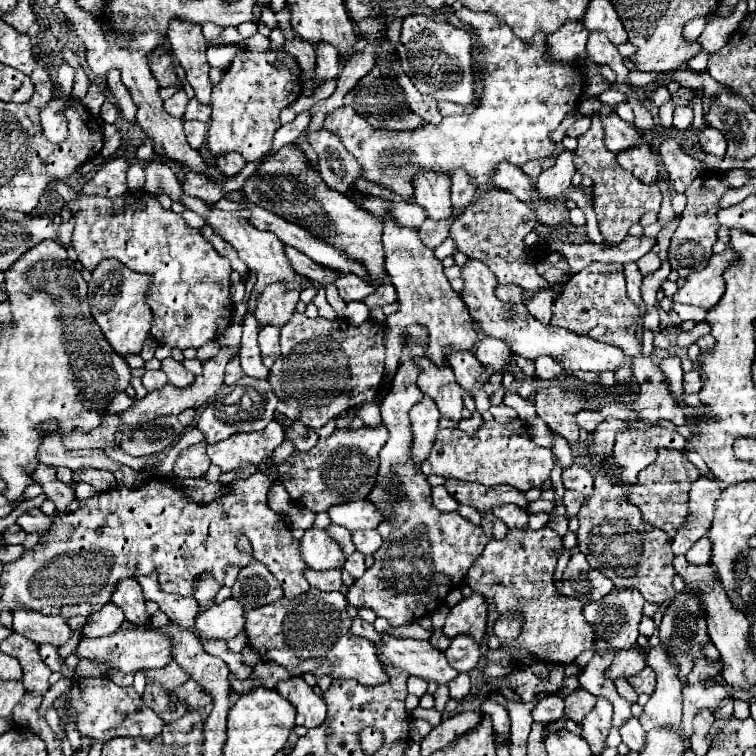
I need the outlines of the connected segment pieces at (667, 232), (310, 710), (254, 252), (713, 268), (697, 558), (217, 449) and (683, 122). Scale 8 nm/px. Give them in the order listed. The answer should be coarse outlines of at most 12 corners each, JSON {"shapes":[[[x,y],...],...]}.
{"shapes":[[[680,216],[657,235],[661,263],[668,260],[670,238],[678,226]],[[302,676],[276,684],[296,708],[296,724],[314,728],[326,718],[326,704]],[[212,210],[206,224],[256,272],[248,300],[270,284],[286,290],[312,280],[294,272],[282,242],[238,212]],[[734,250],[714,254],[690,274],[674,302],[714,308],[724,294],[724,270]],[[700,538],[688,552],[690,564],[710,562],[710,540]],[[274,420],[262,432],[234,434],[208,446],[222,472],[260,464],[284,438]],[[696,90],[686,106],[674,110],[674,128],[686,130],[692,124],[692,106],[700,98]]]}

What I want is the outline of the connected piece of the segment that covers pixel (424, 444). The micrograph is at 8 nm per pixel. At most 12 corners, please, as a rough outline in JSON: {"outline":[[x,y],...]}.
{"outline":[[424,396],[412,406],[412,456],[430,454],[440,420],[436,402]]}

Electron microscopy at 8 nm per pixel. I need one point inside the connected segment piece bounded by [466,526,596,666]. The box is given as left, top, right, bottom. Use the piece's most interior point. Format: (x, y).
(515, 574)

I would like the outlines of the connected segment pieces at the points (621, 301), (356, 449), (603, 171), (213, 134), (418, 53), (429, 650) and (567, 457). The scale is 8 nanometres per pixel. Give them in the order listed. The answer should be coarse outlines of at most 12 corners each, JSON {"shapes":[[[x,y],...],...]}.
{"shapes":[[[622,264],[564,284],[550,322],[638,354]],[[338,428],[278,478],[314,512],[366,498],[386,428]],[[592,114],[578,138],[578,172],[594,182],[606,242],[622,242],[642,214],[660,210],[660,188],[622,170]],[[242,48],[212,88],[208,152],[262,158],[302,92],[286,50]],[[406,16],[402,70],[426,96],[474,104],[470,34]],[[394,638],[378,656],[428,684],[458,672],[428,640]],[[550,434],[552,454],[562,470],[574,464],[572,448],[560,434]]]}

